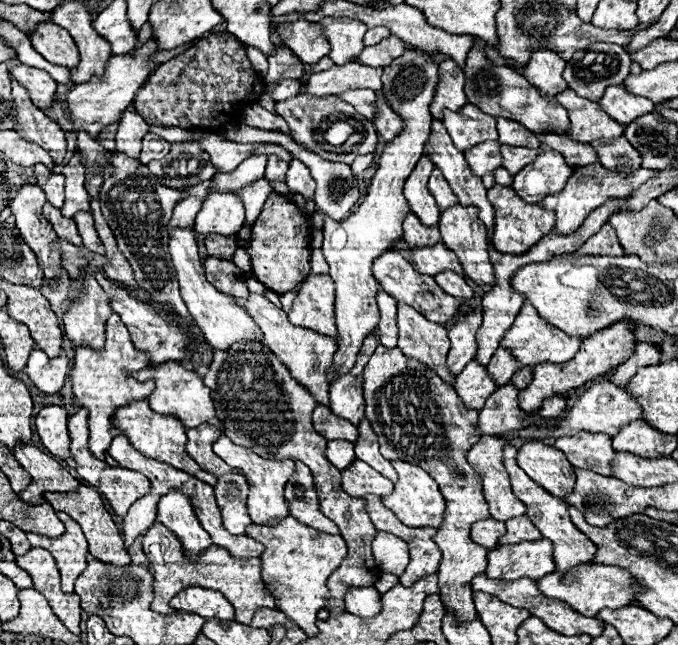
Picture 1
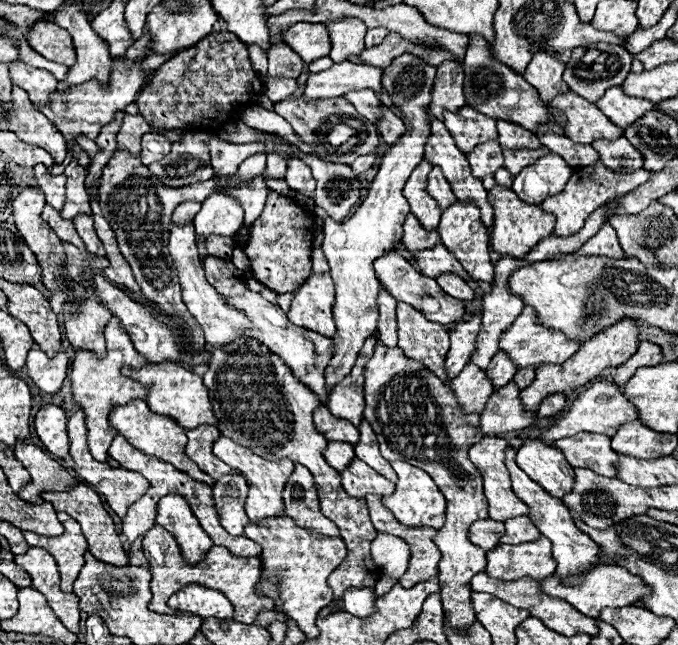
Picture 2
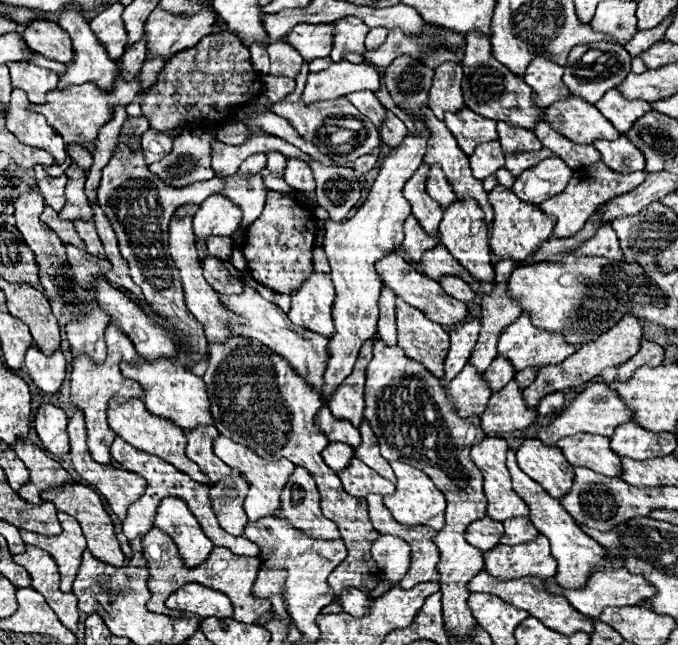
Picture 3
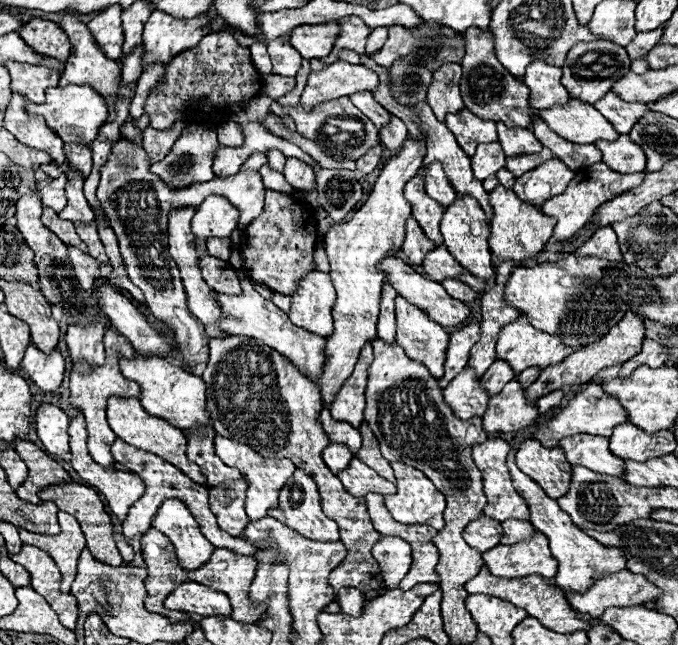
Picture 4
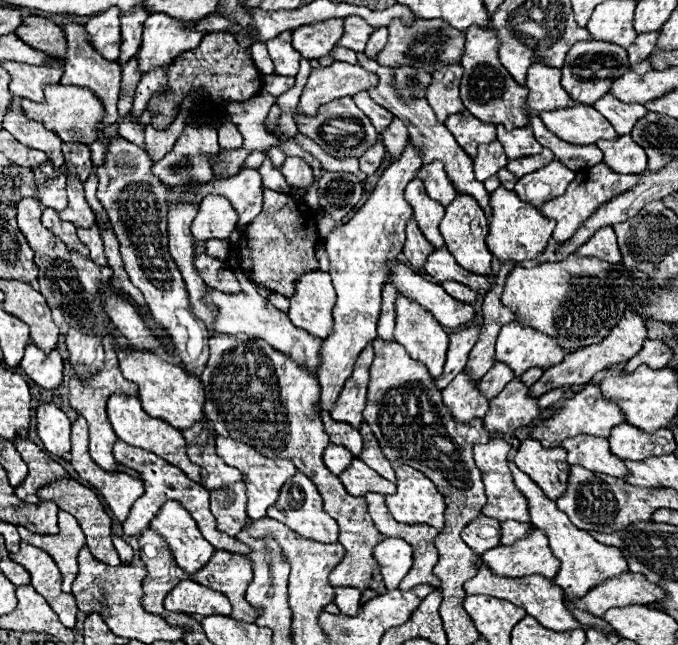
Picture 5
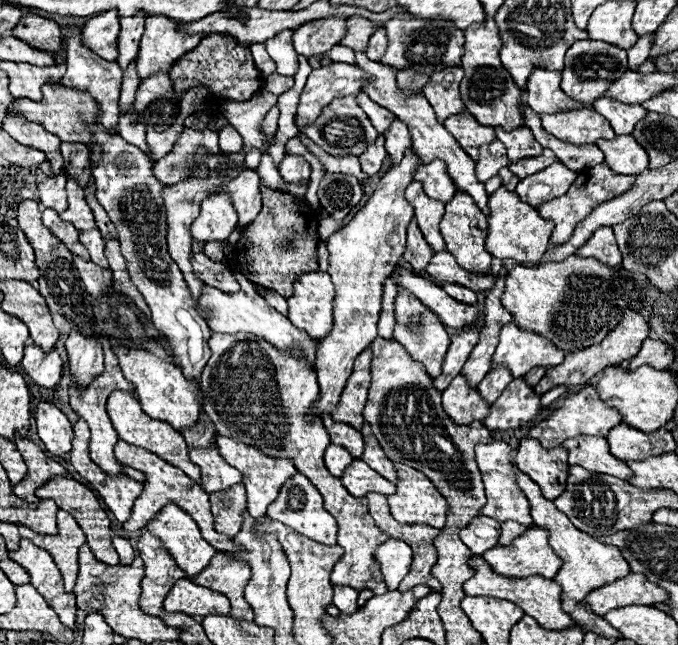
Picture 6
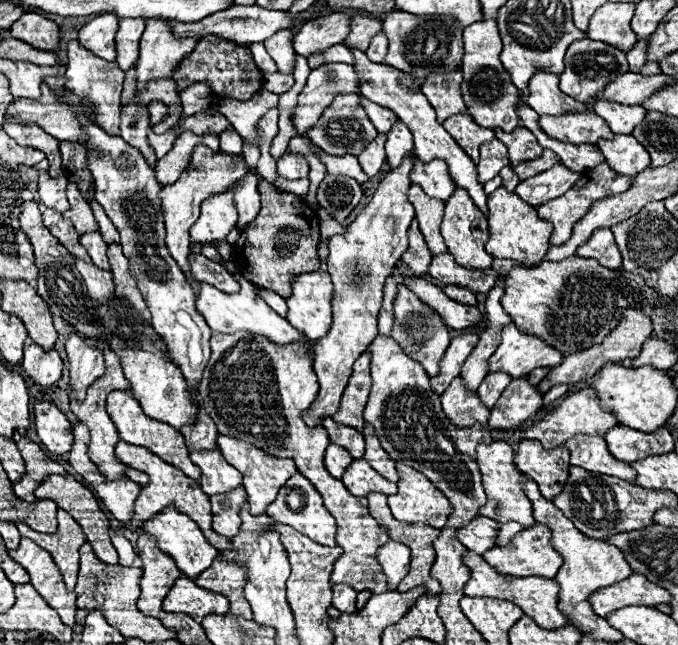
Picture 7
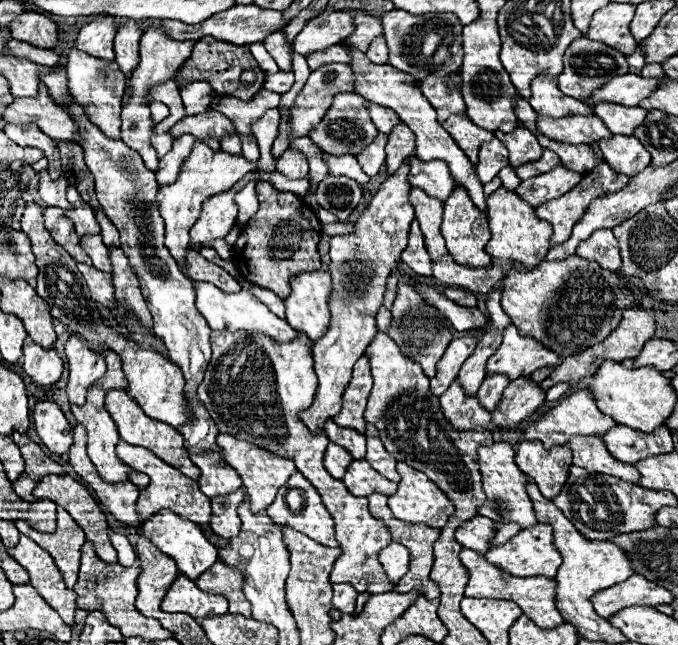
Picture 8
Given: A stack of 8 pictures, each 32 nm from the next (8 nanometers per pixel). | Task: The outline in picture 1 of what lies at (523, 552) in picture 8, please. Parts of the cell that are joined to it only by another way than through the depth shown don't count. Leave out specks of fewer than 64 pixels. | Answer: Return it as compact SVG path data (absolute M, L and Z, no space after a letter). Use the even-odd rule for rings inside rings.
M540 538L536 542L508 544L490 550L486 576L494 580L540 580L554 572L554 568L556 564L552 558L552 542L548 538Z

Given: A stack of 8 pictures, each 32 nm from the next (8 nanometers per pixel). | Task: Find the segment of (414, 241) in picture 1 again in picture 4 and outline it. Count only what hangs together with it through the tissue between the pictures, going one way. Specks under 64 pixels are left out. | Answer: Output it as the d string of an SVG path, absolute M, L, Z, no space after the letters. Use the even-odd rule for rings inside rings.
M410 216L406 220L406 240L402 244L402 252L408 256L410 264L420 266L424 256L426 256L426 252L430 252L434 248L436 248L436 244L422 232L418 222Z

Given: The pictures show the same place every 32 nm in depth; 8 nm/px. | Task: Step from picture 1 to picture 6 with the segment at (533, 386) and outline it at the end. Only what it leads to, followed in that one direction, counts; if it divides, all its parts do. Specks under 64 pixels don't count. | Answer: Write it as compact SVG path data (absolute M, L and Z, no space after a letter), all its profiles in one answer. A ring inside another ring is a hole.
M630 309L624 310L620 324L618 324L600 344L590 346L590 348L586 348L586 350L578 350L578 352L574 352L574 354L568 354L568 356L564 358L564 362L558 364L558 366L554 366L554 368L550 368L550 370L546 372L546 376L544 376L532 390L540 396L540 394L544 394L544 392L548 392L548 390L552 390L552 388L556 388L556 386L586 384L596 372L604 370L606 366L614 366L614 364L620 364L620 362L624 362L624 360L634 358L634 356L640 352L642 342L648 338L648 332L650 332L648 320L646 320L642 314Z

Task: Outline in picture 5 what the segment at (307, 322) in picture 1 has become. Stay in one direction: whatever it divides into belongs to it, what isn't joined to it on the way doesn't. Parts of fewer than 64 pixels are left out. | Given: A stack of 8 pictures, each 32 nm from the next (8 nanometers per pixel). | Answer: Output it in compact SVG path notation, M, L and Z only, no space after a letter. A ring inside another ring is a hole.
M310 272L310 274L306 274L306 276L302 276L298 280L296 292L290 298L290 312L288 312L288 316L290 316L294 326L304 328L312 336L326 338L332 332L334 300L336 300L336 292L334 292L334 286L330 282L330 274L328 272Z

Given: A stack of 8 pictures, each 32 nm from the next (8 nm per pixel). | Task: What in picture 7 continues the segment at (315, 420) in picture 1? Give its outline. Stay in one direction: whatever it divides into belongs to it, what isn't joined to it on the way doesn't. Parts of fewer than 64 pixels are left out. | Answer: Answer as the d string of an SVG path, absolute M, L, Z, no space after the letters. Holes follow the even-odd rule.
M326 416L322 420L322 426L328 430L330 442L346 448L354 458L362 458L362 454L364 454L364 436L358 430L354 430L350 426L336 424L330 416Z

